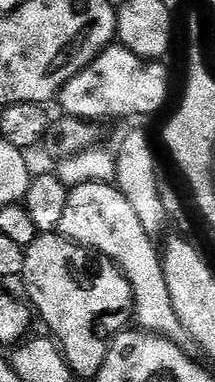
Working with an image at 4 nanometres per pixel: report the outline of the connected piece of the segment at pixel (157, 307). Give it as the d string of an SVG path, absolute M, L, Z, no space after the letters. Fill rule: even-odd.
M83 184L71 189L66 198L66 210L62 214L62 222L58 229L59 235L67 240L73 240L75 244L81 244L83 248L107 258L124 273L132 283L132 302L134 305L134 320L143 331L150 332L154 336L160 336L163 340L169 340L171 344L188 346L192 344L192 336L182 326L178 314L174 314L174 302L170 302L170 286L166 286L166 274L162 263L162 252L157 241L146 234L142 228L141 219L130 206L130 202L123 197L115 184Z

